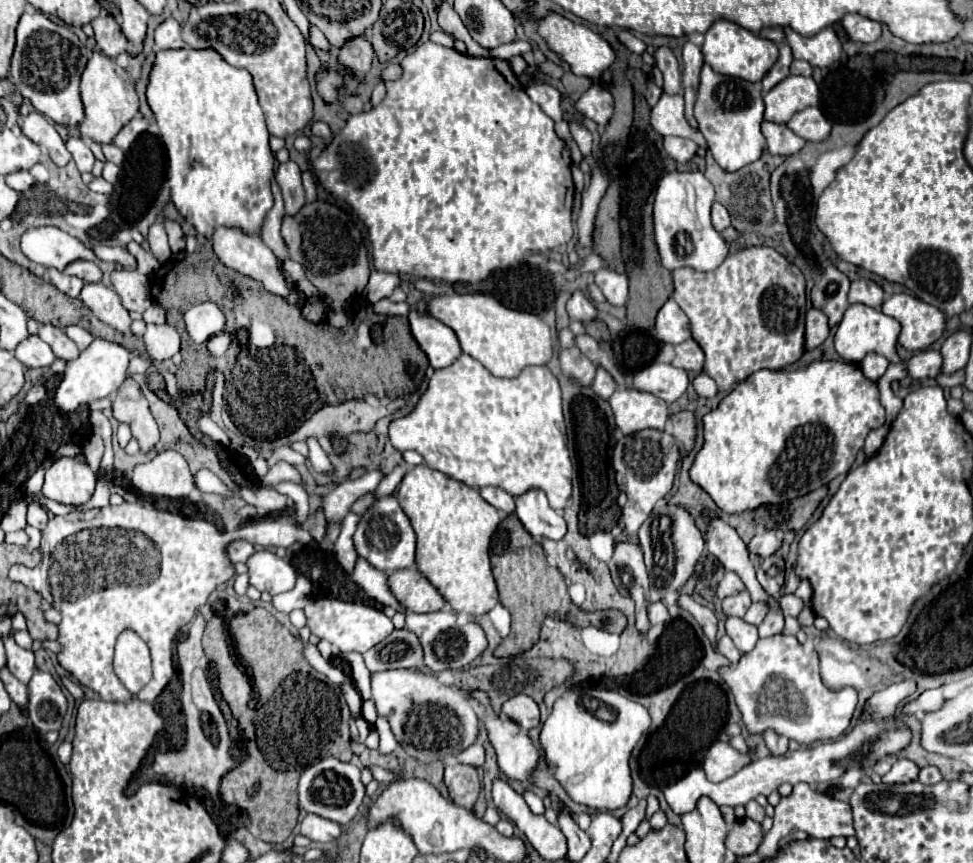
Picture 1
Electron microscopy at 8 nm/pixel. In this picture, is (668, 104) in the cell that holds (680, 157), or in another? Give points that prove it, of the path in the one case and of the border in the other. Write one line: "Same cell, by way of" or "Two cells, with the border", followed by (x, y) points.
Two cells, with the border (664, 138), (677, 136), (692, 139), (699, 145), (701, 150)

